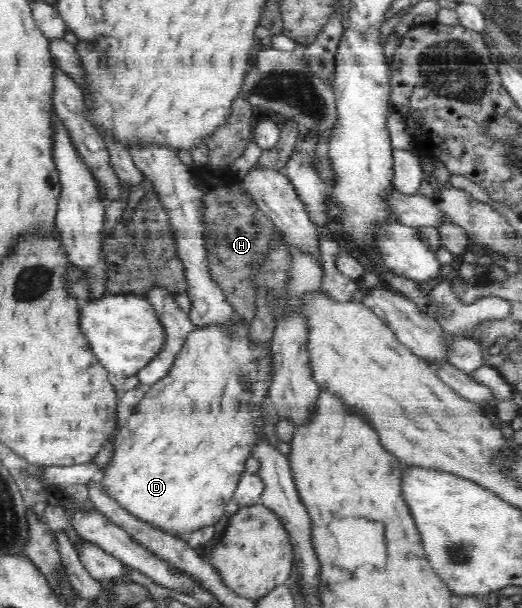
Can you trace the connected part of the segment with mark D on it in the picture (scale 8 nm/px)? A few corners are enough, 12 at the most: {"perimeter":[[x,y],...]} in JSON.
{"perimeter":[[192,329],[100,483],[169,535],[216,524],[272,358]]}

